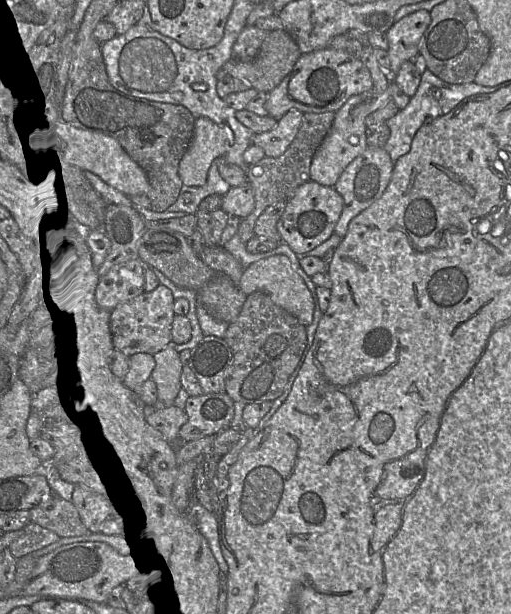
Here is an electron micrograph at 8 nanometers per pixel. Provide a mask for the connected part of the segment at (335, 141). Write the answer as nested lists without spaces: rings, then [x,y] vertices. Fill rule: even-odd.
[[[390,84],[385,91],[370,90],[350,97],[335,112],[332,127],[311,163],[310,178],[323,186],[334,187],[345,168],[367,148],[365,118],[391,99]]]

